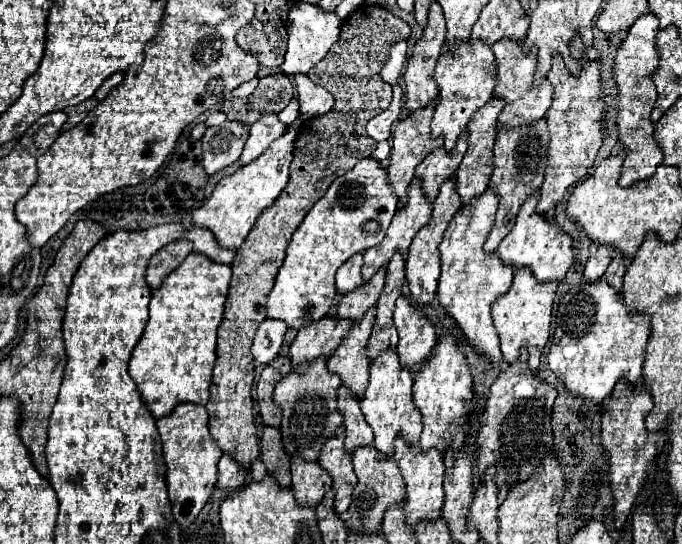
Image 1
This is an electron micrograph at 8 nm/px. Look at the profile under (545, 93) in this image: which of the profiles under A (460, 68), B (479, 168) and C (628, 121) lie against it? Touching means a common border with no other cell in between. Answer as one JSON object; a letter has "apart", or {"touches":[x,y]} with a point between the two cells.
{"A":{"touches":[496,69]},"B":{"touches":[502,109]},"C":"apart"}

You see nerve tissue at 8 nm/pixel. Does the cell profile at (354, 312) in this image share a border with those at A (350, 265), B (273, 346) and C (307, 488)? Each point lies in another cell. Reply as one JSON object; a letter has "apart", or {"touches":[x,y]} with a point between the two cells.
{"A":{"touches":[353,289]},"B":"apart","C":"apart"}

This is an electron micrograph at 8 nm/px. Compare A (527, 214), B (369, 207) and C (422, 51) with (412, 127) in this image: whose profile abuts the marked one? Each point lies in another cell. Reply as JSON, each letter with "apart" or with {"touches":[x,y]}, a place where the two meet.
{"A":"apart","B":{"touches":[392,187]},"C":{"touches":[425,106]}}

